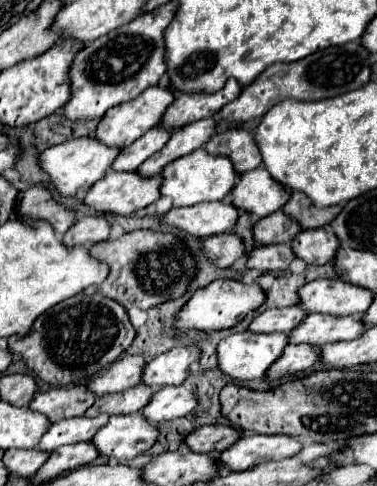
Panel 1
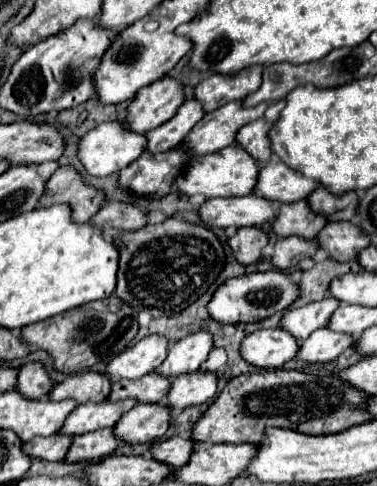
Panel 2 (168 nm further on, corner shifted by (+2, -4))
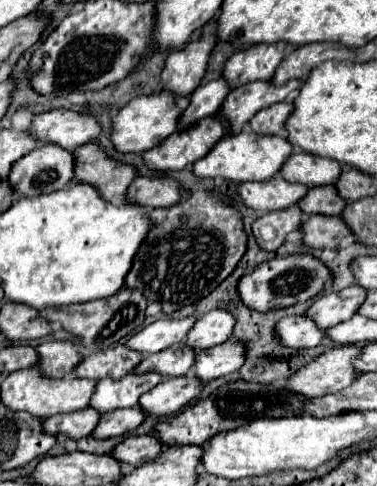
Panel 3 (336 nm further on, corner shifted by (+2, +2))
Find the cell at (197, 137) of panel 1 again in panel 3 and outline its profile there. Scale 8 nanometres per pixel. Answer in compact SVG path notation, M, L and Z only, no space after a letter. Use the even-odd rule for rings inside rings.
M305 78L289 80L283 86L277 86L271 80L267 80L267 82L259 82L259 80L247 82L245 86L235 88L227 96L219 114L229 120L233 134L239 134L241 128L253 118L253 114L257 114L261 108L267 108L271 104L287 100L289 94L293 94L295 90L299 90L303 86L303 82L305 82Z

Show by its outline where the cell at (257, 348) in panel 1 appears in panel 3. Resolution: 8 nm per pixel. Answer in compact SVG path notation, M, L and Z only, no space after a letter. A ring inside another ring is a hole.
M285 316L275 326L277 336L291 348L313 348L327 338L327 330L319 328L311 318Z

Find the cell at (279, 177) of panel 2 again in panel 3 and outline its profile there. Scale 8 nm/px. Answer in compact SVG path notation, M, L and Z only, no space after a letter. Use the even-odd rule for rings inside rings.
M293 154L281 168L281 176L289 182L301 182L309 188L335 184L343 166L331 158L321 158L313 154Z

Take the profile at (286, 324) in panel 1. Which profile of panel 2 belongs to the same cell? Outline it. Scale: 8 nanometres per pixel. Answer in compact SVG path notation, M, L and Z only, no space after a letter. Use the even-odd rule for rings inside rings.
M325 298L295 310L287 310L283 314L281 320L281 328L285 328L287 332L291 332L291 336L295 336L297 340L305 340L311 332L315 332L317 328L327 326L327 316L331 316L331 312L339 306L337 300Z

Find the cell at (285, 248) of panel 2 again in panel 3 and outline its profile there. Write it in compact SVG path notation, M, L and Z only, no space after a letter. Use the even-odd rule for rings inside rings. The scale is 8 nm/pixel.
M315 214L303 222L303 240L311 248L337 248L341 238L347 236L351 230L343 222L341 216L325 216Z

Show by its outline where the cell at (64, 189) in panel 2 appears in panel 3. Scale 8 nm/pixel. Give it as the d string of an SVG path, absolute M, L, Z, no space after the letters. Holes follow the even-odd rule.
M83 144L75 150L75 178L97 186L105 200L117 200L127 194L137 170L109 158L99 144Z

